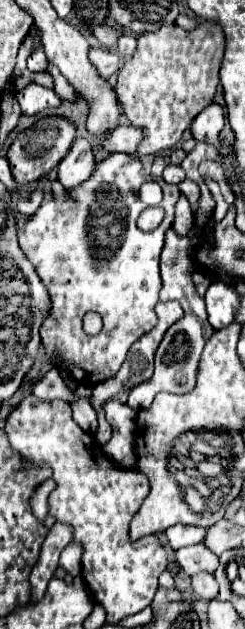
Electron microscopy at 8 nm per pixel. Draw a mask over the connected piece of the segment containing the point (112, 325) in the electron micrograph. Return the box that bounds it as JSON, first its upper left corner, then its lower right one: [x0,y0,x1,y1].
[19,154,181,386]

